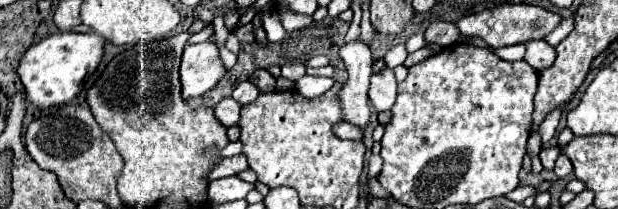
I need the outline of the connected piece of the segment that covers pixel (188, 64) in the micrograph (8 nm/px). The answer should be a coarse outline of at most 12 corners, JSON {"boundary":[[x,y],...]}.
{"boundary":[[213,42],[187,44],[183,100],[203,96],[225,76]]}

